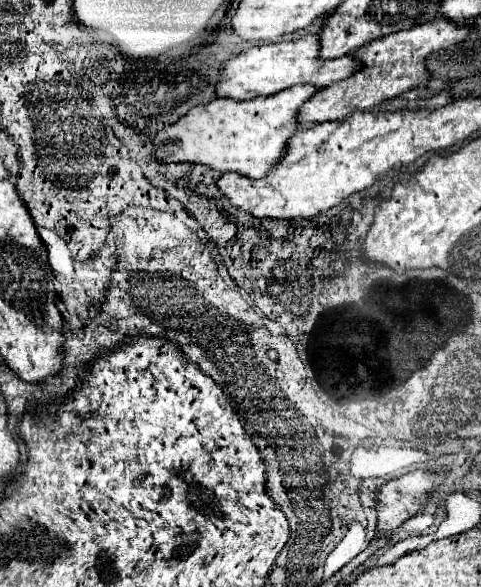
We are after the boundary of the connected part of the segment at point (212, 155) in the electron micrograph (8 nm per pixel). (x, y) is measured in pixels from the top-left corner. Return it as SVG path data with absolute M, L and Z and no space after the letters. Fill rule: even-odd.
M296 85L296 89L286 89L272 97L256 97L250 101L226 97L198 105L154 137L154 153L164 163L190 161L208 165L210 169L236 171L252 179L262 179L284 161L288 139L302 129L298 121L300 107L318 91L322 89L316 85Z

